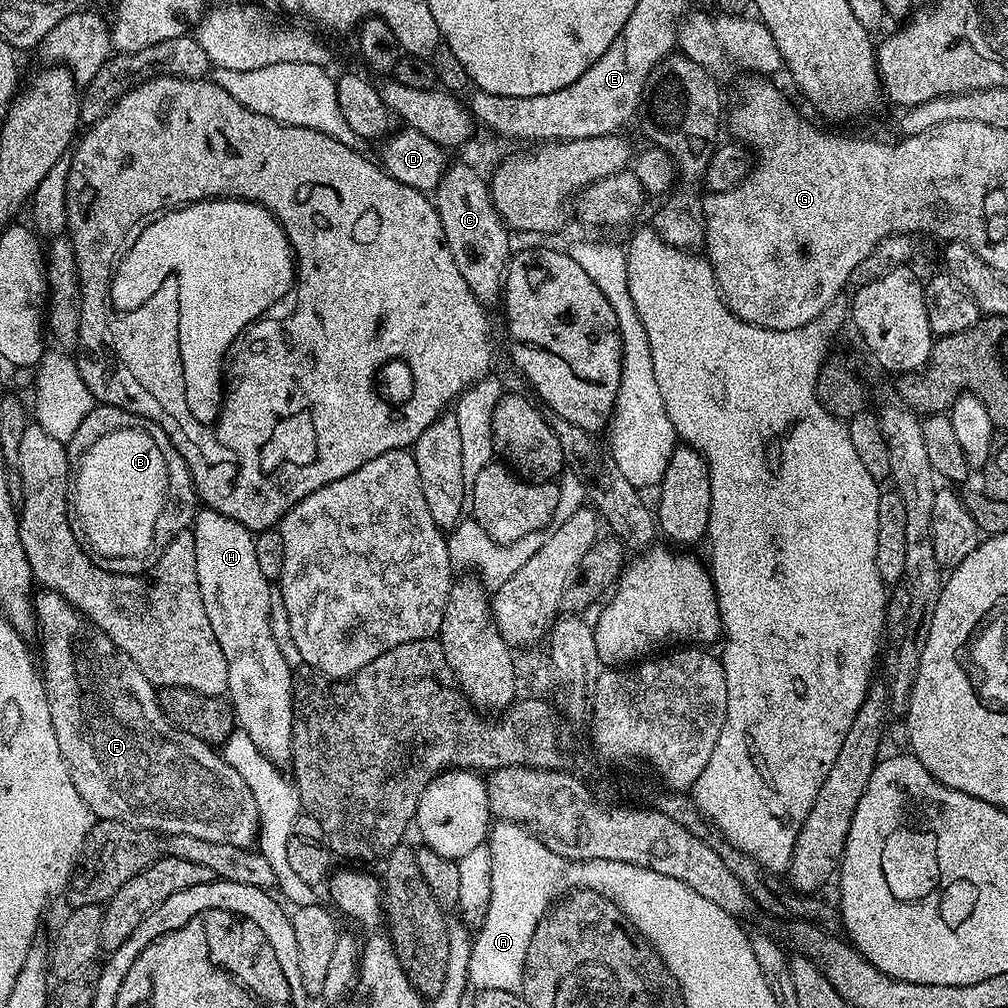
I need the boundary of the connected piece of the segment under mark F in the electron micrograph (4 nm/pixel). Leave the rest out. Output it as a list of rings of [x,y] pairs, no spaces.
[[[40,594],[33,597],[38,641],[40,640],[40,656],[44,659],[42,679],[44,688],[48,691],[50,718],[54,726],[54,738],[58,738],[58,750],[62,750],[62,758],[70,770],[70,778],[74,782],[74,790],[82,794],[82,802],[91,810],[93,817],[102,820],[117,820],[128,824],[131,828],[142,828],[146,832],[157,834],[190,834],[194,838],[206,838],[206,842],[226,842],[230,846],[252,848],[257,843],[257,833],[260,830],[258,806],[255,805],[254,794],[247,786],[245,779],[235,770],[234,766],[224,760],[223,755],[213,745],[204,740],[194,738],[182,730],[178,730],[166,718],[160,708],[157,689],[148,681],[146,674],[138,670],[134,658],[126,654],[102,631],[94,628],[84,619],[79,611],[68,604],[64,598],[55,594]]]

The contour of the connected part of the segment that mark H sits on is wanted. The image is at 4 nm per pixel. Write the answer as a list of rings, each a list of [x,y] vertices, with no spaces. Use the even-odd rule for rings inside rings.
[[[201,507],[197,511],[191,525],[190,531],[194,538],[194,562],[198,566],[198,590],[202,594],[202,606],[206,606],[206,618],[210,618],[210,626],[214,626],[214,638],[218,638],[218,646],[222,646],[222,654],[226,658],[226,670],[228,671],[228,690],[227,699],[230,701],[230,707],[234,713],[235,723],[239,731],[250,736],[250,739],[256,744],[258,750],[270,760],[270,762],[279,766],[288,766],[292,762],[292,680],[294,672],[288,669],[288,660],[284,657],[284,652],[280,649],[280,644],[276,641],[276,636],[272,633],[272,600],[274,604],[274,588],[270,581],[262,574],[257,563],[255,553],[254,536],[248,528],[233,518],[228,518],[224,514],[216,513],[214,509]]]

